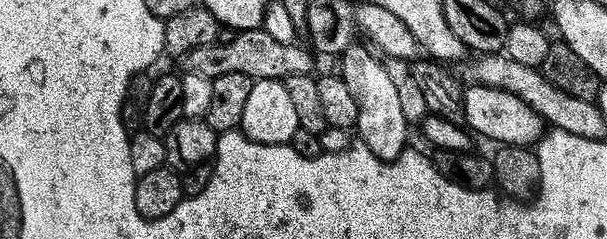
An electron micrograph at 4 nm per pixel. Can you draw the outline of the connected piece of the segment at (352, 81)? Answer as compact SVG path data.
M351 45L341 55L343 61L341 76L345 80L345 88L349 88L353 100L357 100L357 120L354 129L357 131L358 141L367 146L369 152L373 152L373 156L377 156L383 162L392 162L408 149L409 125L404 113L401 112L400 97L397 96L392 78L386 72L384 59L378 53L368 49L366 45L363 45L364 47L359 45Z

